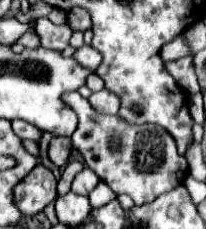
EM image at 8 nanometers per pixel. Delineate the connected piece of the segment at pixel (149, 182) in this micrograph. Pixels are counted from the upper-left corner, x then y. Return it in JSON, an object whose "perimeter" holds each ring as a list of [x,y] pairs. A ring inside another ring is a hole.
{"perimeter":[[[78,91],[64,93],[64,103],[78,115],[78,129],[72,135],[72,147],[80,151],[84,163],[94,169],[116,195],[126,193],[136,205],[144,205],[180,185],[188,175],[186,159],[178,155],[176,143],[160,125],[128,125],[116,115],[98,115]],[[114,133],[120,137],[120,151],[108,147],[108,137]]]}

